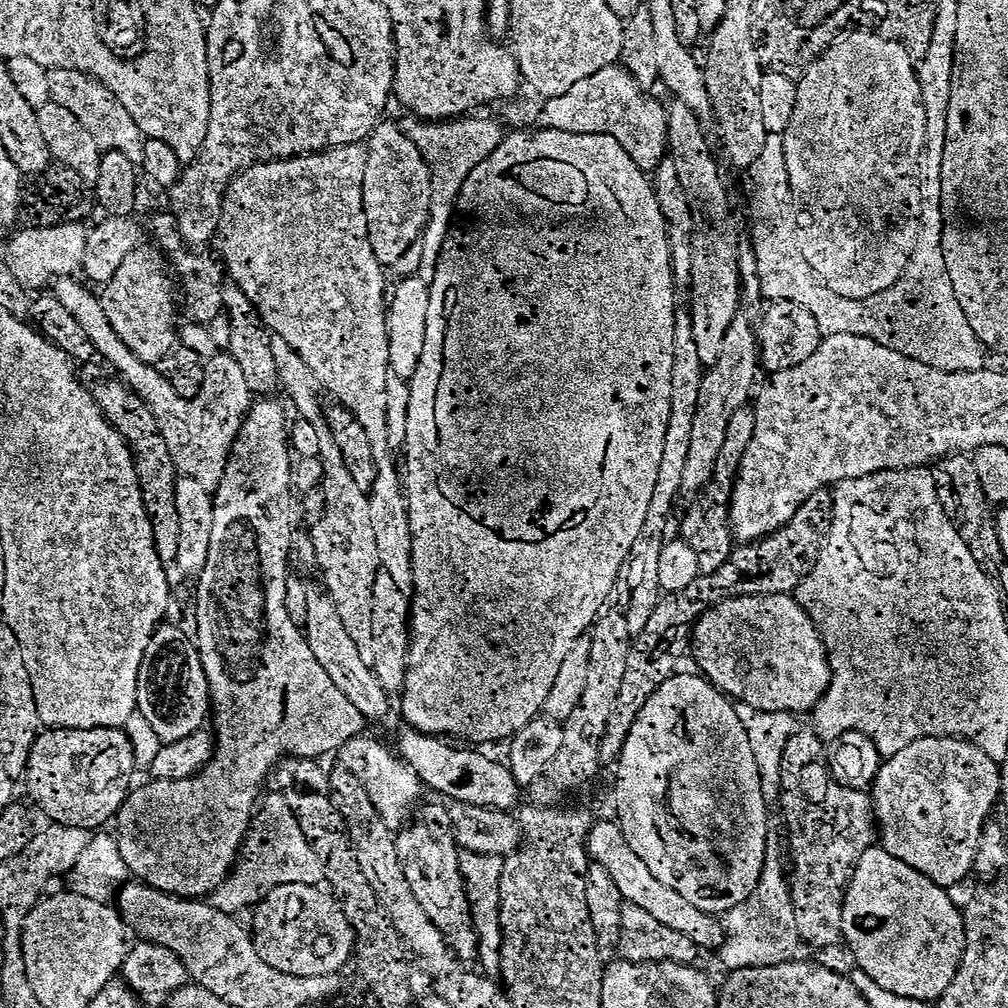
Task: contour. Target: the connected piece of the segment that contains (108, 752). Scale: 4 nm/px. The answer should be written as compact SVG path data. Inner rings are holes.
M53 728L36 737L26 769L28 792L52 824L100 830L119 817L136 768L136 752L126 733L124 728Z

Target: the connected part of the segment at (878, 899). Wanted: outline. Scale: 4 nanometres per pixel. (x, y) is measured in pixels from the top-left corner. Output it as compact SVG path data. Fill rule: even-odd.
M873 846L858 858L852 869L852 879L844 890L844 909L842 910L843 943L852 947L856 955L859 971L870 974L882 990L898 994L902 998L914 998L925 1002L940 999L957 969L964 953L964 918L961 909L951 900L949 893L940 888L926 874L918 874L906 862L898 862L894 854Z

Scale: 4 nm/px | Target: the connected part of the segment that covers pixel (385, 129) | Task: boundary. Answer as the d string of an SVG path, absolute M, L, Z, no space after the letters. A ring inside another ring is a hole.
M381 122L366 141L368 161L364 179L364 213L370 246L385 266L396 264L417 247L428 225L432 201L432 172L418 146L404 133L399 123Z

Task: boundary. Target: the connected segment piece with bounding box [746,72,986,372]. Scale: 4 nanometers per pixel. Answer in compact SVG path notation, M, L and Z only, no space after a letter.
M924 72L921 77L921 86L923 90L922 106L926 108L926 138L924 139L924 155L920 161L920 169L922 170L922 214L920 215L918 238L914 242L914 254L910 254L910 262L906 266L902 278L898 278L898 282L894 282L894 286L890 286L890 290L882 290L882 294L874 294L874 298L855 300L854 298L842 298L842 294L834 294L834 290L830 290L830 286L826 286L826 282L822 282L822 278L818 278L818 274L814 274L814 266L810 266L810 262L806 262L806 258L802 258L802 254L798 250L796 217L794 215L794 201L792 199L792 187L790 186L790 174L786 174L786 150L784 149L784 137L779 136L778 134L768 134L768 137L766 138L766 147L762 149L762 154L758 158L758 162L754 162L754 166L747 169L746 172L749 182L752 183L752 237L750 237L750 243L754 250L754 258L758 258L760 294L761 297L768 302L774 300L781 300L782 302L798 302L798 306L802 306L802 310L810 310L810 314L814 314L814 322L818 322L818 326L824 336L833 336L834 334L854 334L858 338L870 338L874 342L878 342L882 346L890 346L890 350L898 350L898 354L906 354L906 358L914 358L918 362L922 362L934 370L962 372L981 371L986 367L986 349L984 344L978 338L978 334L974 334L973 328L970 327L970 322L966 322L966 314L962 314L962 306L958 306L958 294L954 294L954 286L950 283L950 273L946 270L946 254L944 253L942 154L946 150L946 118L948 117L948 111L950 110L952 84L946 78L940 76L938 78L932 78L927 74L927 72Z

